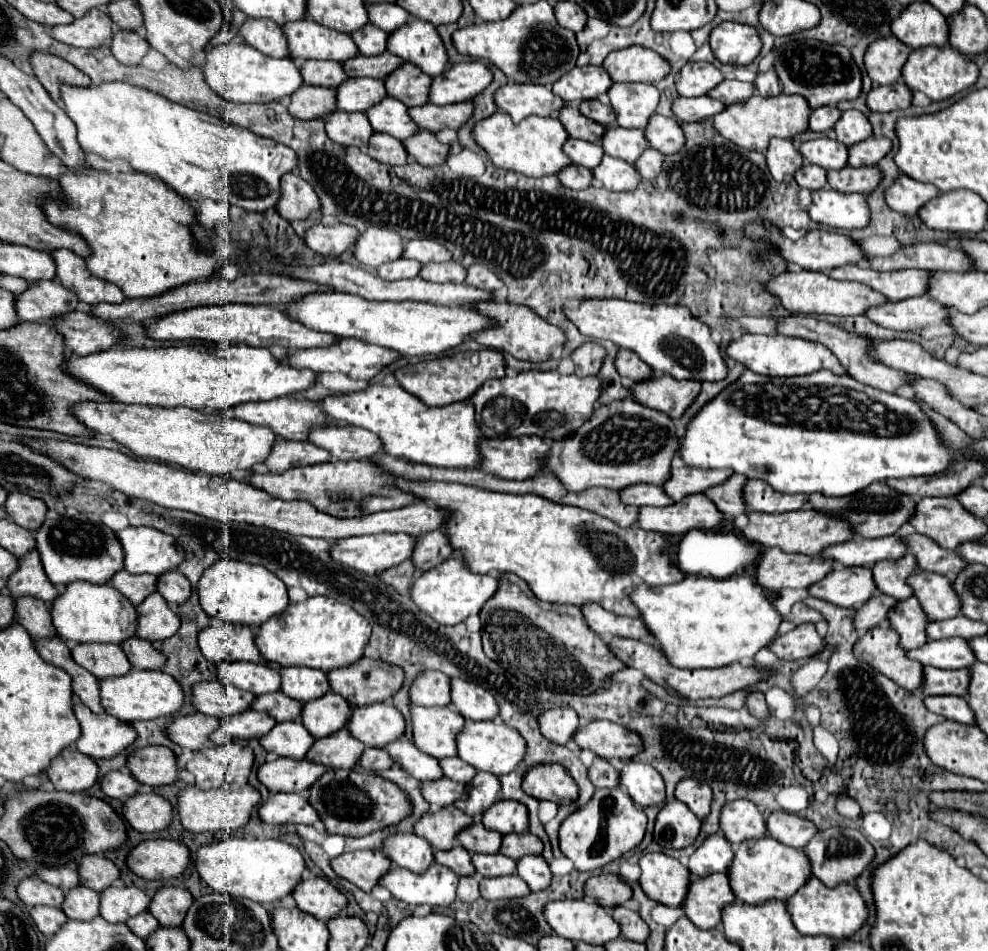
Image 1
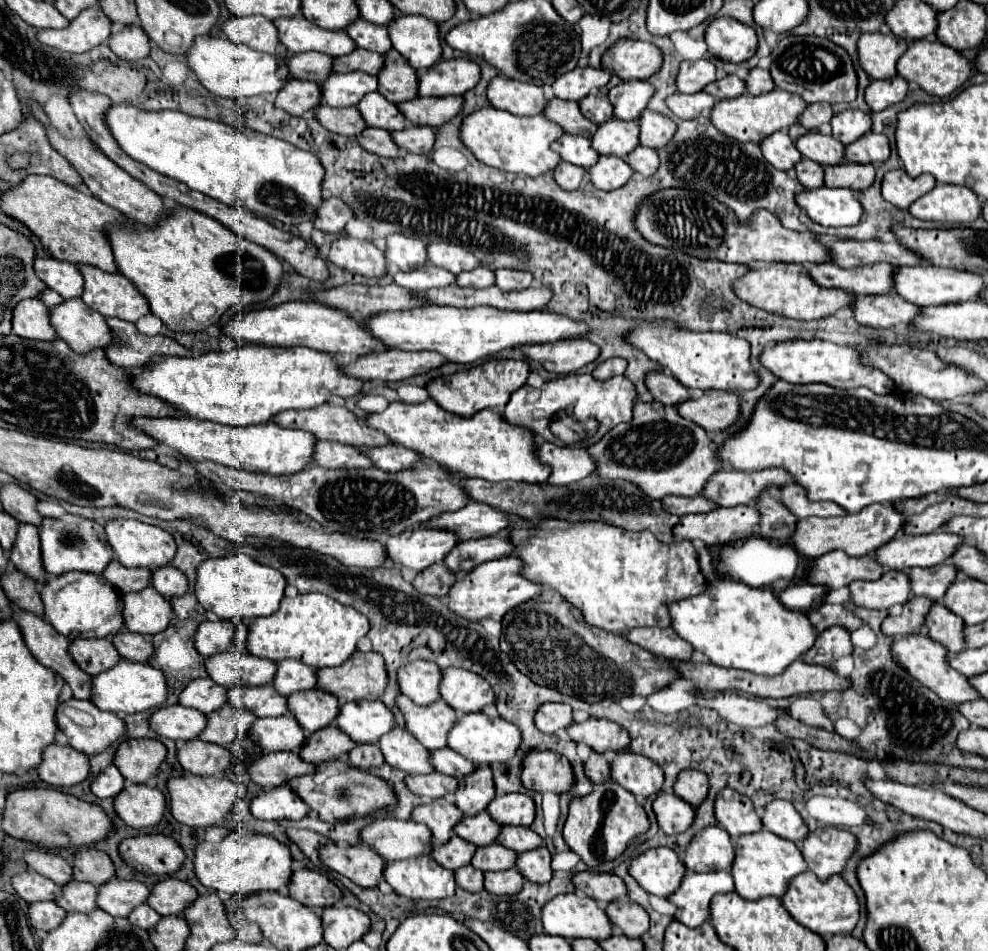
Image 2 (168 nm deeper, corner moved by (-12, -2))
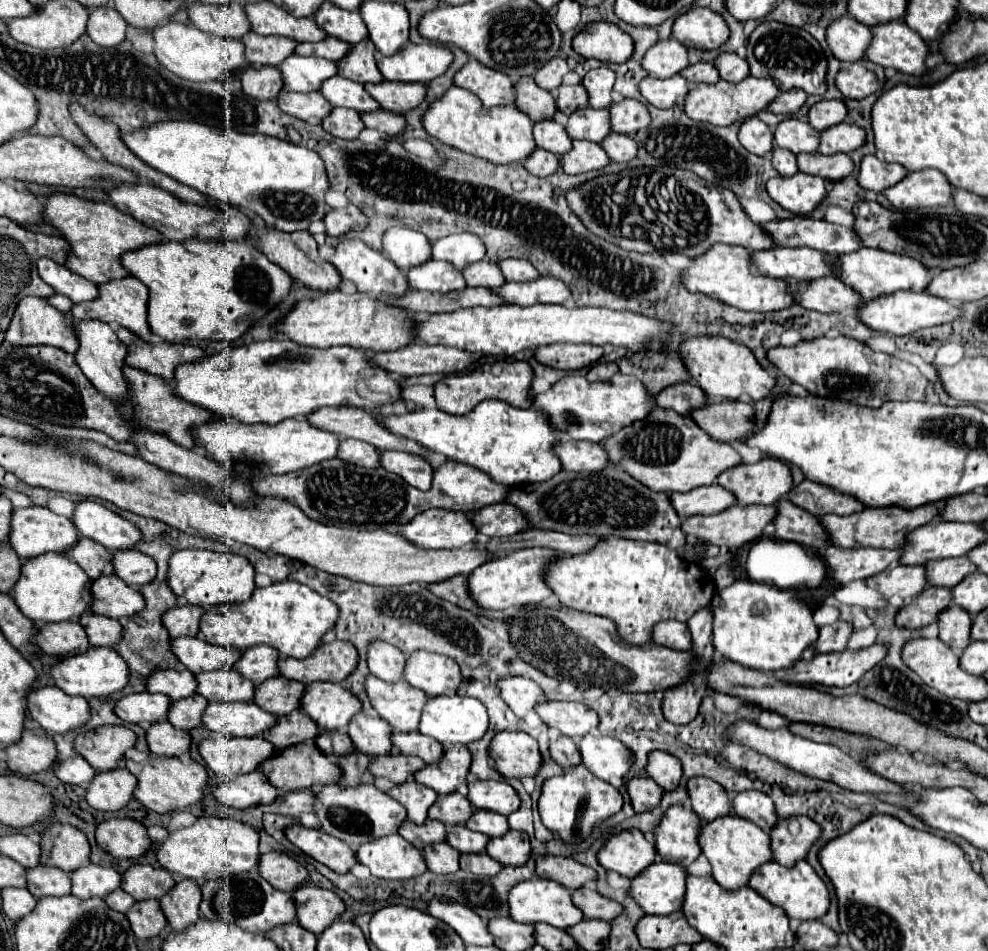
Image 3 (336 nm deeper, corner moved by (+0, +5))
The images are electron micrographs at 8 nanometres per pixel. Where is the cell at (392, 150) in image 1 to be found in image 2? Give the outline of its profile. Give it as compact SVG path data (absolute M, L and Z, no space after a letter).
M367 127L359 137L357 137L359 145L379 157L397 157L399 155L399 147L393 143L389 131L385 129L371 129Z

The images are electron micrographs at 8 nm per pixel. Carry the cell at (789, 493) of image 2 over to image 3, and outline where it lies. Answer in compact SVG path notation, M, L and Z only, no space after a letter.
M807 480L795 486L795 490L787 494L787 498L795 506L803 508L813 516L853 514L865 508L865 506L859 506L855 498L843 498L843 494L835 494L835 490L827 490L827 486L815 486L815 482L807 482Z

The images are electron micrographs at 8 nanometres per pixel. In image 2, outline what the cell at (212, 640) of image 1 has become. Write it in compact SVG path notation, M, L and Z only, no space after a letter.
M223 619L215 623L203 621L195 631L195 649L203 657L229 651L229 649L237 649L235 633L237 633L237 623L233 621L223 621Z

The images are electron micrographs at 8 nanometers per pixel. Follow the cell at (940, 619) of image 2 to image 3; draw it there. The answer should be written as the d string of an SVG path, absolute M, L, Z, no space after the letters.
M957 604L947 606L939 616L939 636L941 640L955 652L959 654L971 640L969 640L969 628L971 628L971 616L959 608Z

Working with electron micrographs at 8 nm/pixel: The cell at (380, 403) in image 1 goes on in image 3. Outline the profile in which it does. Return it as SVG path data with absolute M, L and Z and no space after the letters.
M483 400L469 414L451 416L437 408L421 408L405 414L393 414L383 420L383 426L403 438L445 454L447 458L473 466L491 476L499 484L543 482L561 470L561 462L553 452L557 432L549 426L543 412L531 408L515 408L499 400Z

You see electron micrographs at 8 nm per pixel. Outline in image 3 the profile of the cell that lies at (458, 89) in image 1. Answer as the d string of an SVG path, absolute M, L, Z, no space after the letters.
M411 44L403 46L399 54L379 60L379 70L385 80L395 82L421 82L429 84L431 80L443 76L453 62L453 54L445 46L435 44Z

